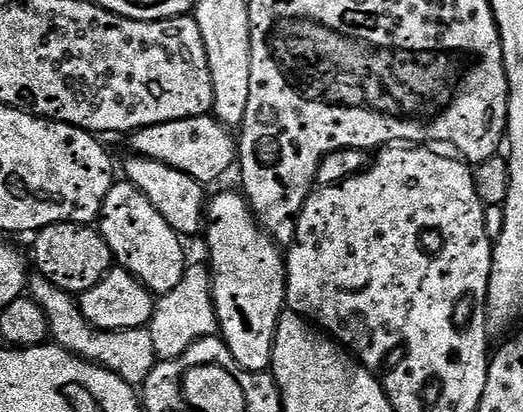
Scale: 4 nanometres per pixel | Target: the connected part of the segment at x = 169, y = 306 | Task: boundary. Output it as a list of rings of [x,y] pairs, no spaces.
[[[203,263],[195,264],[185,269],[182,281],[178,282],[174,290],[156,301],[156,312],[152,316],[148,329],[159,361],[176,360],[189,346],[219,331],[212,297],[211,271]]]

